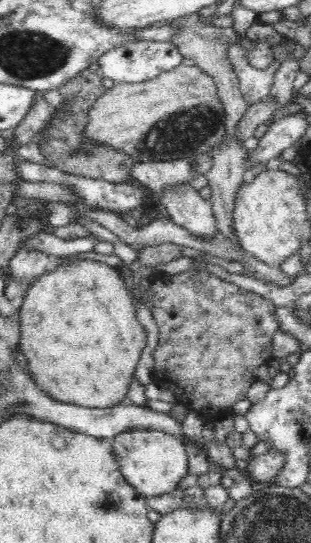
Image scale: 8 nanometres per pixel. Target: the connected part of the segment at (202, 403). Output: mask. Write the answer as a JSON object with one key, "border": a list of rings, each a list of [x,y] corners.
{"border":[[[198,269],[175,275],[156,272],[147,294],[146,305],[160,329],[153,354],[153,376],[158,378],[157,384],[172,391],[178,403],[196,411],[207,423],[223,416],[224,410],[230,410],[238,400],[246,400],[246,393],[256,382],[254,370],[274,358],[273,337],[280,330],[280,324],[276,317],[277,307],[272,301]]]}

